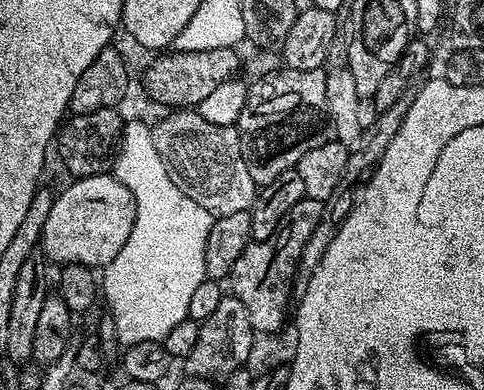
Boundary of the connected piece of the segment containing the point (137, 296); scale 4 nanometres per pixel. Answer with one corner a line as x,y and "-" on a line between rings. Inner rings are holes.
128,121
123,127
123,139
121,148
115,158
113,166
113,175
121,184
131,192
131,198
135,201
135,222
133,223
133,231
129,235
129,239
125,243
125,247
121,247
121,251
115,256
101,273
101,293
105,298
107,296
107,305
111,308
111,317
115,320
115,333
123,340
124,346
136,345
137,343
145,343
146,341
162,342
165,335
169,335
169,331
173,331
173,327
177,327
177,323
188,320
187,312
189,311
189,299
192,298
193,289
197,287
199,281
205,277
205,243
209,239
209,231
213,215
205,207
201,207
189,196
182,188
180,190
175,186
173,178
167,174
169,165
163,156
157,151
157,147
151,138
152,126
145,122

